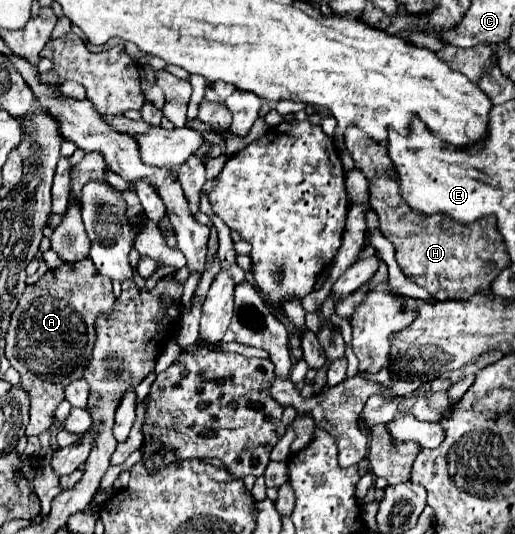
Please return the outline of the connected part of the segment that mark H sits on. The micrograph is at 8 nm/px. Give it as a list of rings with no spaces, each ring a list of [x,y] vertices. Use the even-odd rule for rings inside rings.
[[[350,128],[350,130],[352,130],[352,132],[348,132],[346,138],[352,138],[352,140],[346,140],[346,150],[350,152],[350,156],[352,156],[352,160],[354,160],[354,168],[358,168],[360,172],[364,172],[364,176],[370,180],[370,204],[372,204],[374,212],[376,212],[378,218],[380,218],[380,232],[382,232],[382,234],[384,234],[384,236],[394,244],[394,248],[396,248],[396,260],[398,260],[402,272],[406,274],[406,278],[412,280],[414,284],[426,288],[434,298],[440,298],[440,300],[444,300],[444,298],[460,298],[460,300],[464,300],[464,298],[472,296],[474,290],[478,290],[478,292],[488,292],[488,290],[490,290],[490,282],[498,276],[498,246],[496,246],[496,244],[498,244],[498,230],[496,230],[496,222],[494,222],[494,218],[492,218],[492,216],[482,218],[482,220],[478,220],[476,224],[472,224],[472,226],[476,226],[476,228],[480,228],[480,230],[470,230],[468,226],[464,226],[464,224],[460,224],[460,222],[454,222],[454,220],[448,220],[446,216],[440,216],[440,214],[420,216],[416,210],[408,208],[408,204],[406,204],[406,202],[402,200],[402,196],[400,196],[400,190],[398,190],[398,178],[394,176],[396,170],[394,170],[392,162],[390,162],[388,156],[386,156],[386,146],[382,146],[382,144],[376,142],[376,140],[370,140],[370,138],[364,136],[364,132],[360,132],[358,128]]]

